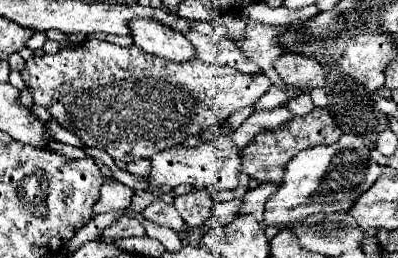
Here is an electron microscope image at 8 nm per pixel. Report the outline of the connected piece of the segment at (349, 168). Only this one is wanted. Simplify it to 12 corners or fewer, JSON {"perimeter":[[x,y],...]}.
{"perimeter":[[353,133],[299,151],[265,223],[347,213],[381,175]]}

